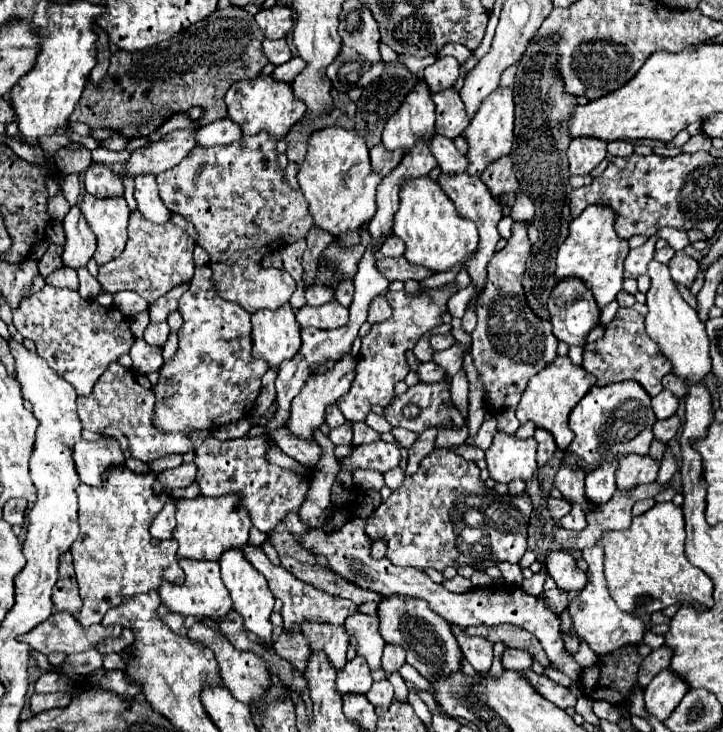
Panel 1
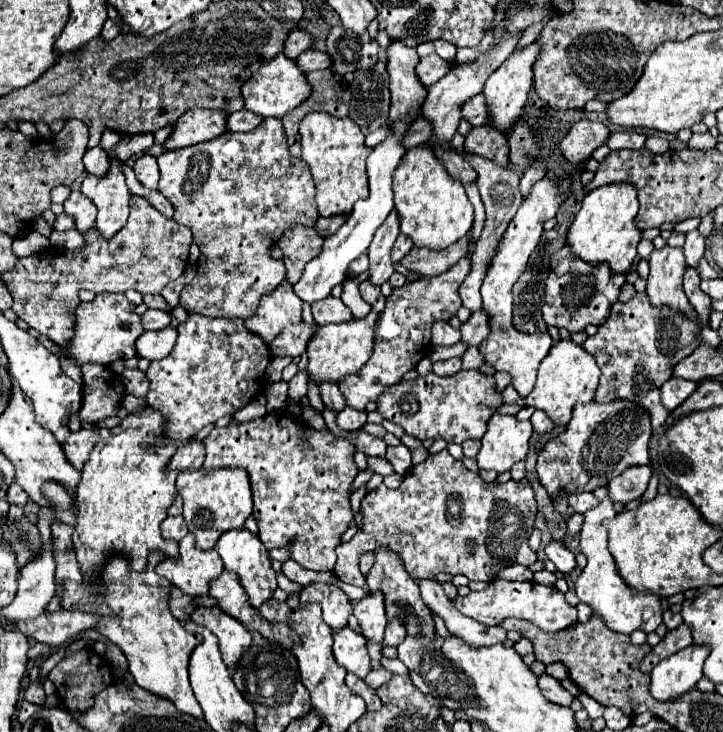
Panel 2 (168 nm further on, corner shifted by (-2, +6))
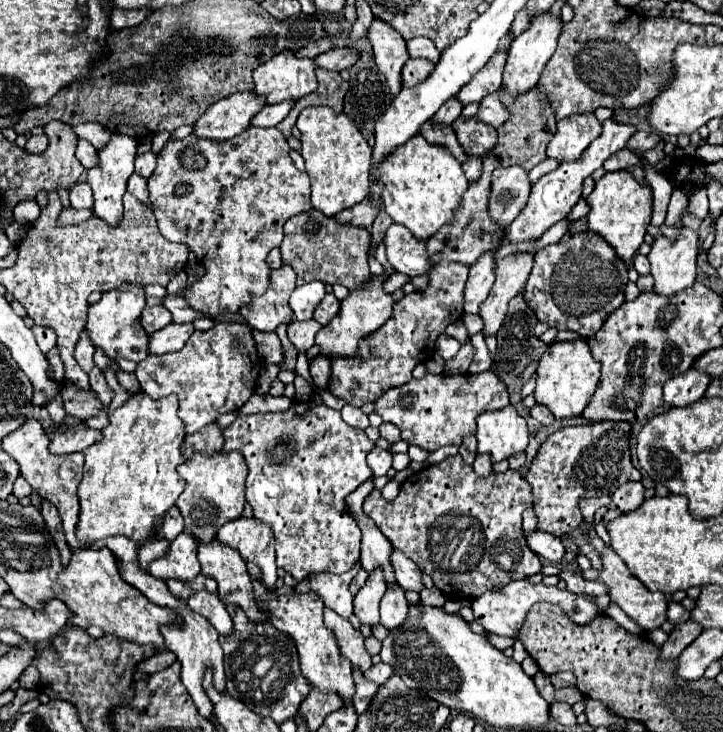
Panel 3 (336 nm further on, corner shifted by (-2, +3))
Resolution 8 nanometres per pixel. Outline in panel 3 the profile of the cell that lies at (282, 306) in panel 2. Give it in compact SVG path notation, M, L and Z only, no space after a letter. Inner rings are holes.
M290 264L278 270L270 270L270 284L262 296L254 296L240 314L252 328L262 332L274 332L282 322L290 322L290 292L296 288L296 274Z

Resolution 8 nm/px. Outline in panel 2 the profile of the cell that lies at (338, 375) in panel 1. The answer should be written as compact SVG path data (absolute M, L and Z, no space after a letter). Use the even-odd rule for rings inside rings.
M370 311L366 319L352 319L340 325L328 325L320 327L316 335L308 343L308 379L316 383L318 387L324 381L334 381L338 383L340 379L354 375L366 365L366 361L372 357L374 349L374 323L378 319L378 313Z

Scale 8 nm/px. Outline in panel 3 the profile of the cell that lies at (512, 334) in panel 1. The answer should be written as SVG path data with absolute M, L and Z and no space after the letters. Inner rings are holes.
M612 118L602 122L602 134L598 136L598 140L594 140L594 144L590 144L590 148L586 148L586 152L580 156L580 160L560 162L560 166L554 172L542 176L536 184L532 184L530 200L524 206L524 210L518 214L518 218L510 224L506 240L508 242L522 242L522 240L532 242L532 240L540 238L552 224L564 220L568 216L568 212L574 208L574 204L580 200L584 178L588 178L596 168L600 168L604 164L604 160L610 158L614 152L626 148L626 142L630 140L630 136L634 132L636 132L636 126L632 126L632 124L618 124Z

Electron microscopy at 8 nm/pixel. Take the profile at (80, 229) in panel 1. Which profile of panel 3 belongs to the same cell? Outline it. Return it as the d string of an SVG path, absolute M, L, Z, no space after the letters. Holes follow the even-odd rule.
M78 182L70 188L70 204L74 208L92 208L94 198L92 198L92 188L88 182Z

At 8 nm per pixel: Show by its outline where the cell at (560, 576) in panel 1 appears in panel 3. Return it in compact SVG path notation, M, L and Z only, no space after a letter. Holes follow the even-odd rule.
M534 530L534 532L526 534L526 544L536 556L550 560L550 562L560 562L564 556L564 546L562 546L560 538L552 536L548 532L542 532L542 530Z

